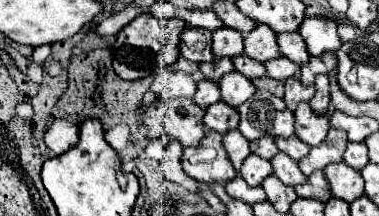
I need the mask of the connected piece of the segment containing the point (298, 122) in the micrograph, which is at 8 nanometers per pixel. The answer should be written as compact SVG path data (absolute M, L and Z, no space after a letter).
M301 102L295 110L295 136L309 146L323 142L329 130L329 114L317 116L307 102Z

